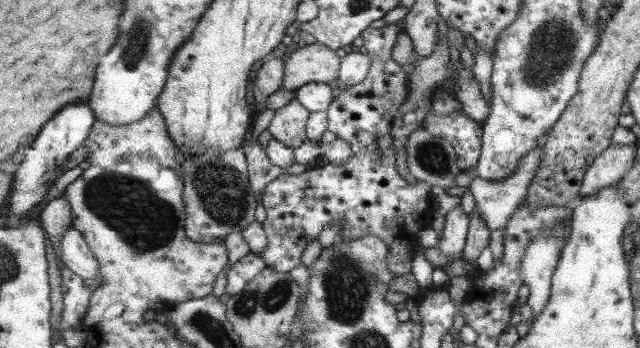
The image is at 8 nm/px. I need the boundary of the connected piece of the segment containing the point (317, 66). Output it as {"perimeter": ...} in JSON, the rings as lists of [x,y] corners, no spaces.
{"perimeter":[[[320,43],[299,44],[284,61],[281,90],[294,92],[307,83],[337,81],[340,60],[333,50]]]}

